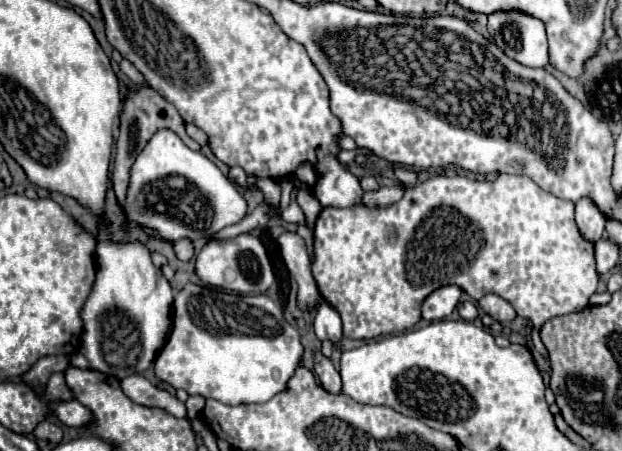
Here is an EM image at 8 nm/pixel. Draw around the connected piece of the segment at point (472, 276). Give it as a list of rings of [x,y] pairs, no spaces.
[[[508,173],[498,175],[494,181],[474,181],[474,179],[468,179],[468,177],[462,177],[462,175],[456,175],[456,177],[436,175],[436,177],[430,177],[424,183],[408,187],[404,197],[398,203],[394,203],[386,209],[368,209],[364,205],[352,205],[352,207],[346,207],[346,209],[332,209],[332,207],[322,209],[322,213],[318,215],[316,227],[314,227],[312,275],[318,283],[320,295],[342,317],[344,337],[350,337],[350,339],[374,339],[374,337],[380,337],[380,335],[402,333],[406,329],[412,329],[422,319],[422,311],[420,311],[422,301],[434,289],[438,289],[442,285],[454,285],[454,283],[460,285],[472,299],[480,299],[486,293],[496,293],[496,295],[504,297],[520,317],[530,319],[534,323],[534,327],[540,329],[550,317],[582,311],[584,307],[588,307],[588,299],[596,291],[596,285],[598,285],[598,279],[600,279],[600,275],[596,271],[596,261],[594,261],[594,243],[586,241],[580,235],[576,221],[574,221],[574,203],[558,199],[552,193],[542,191],[530,177],[508,175]]]

